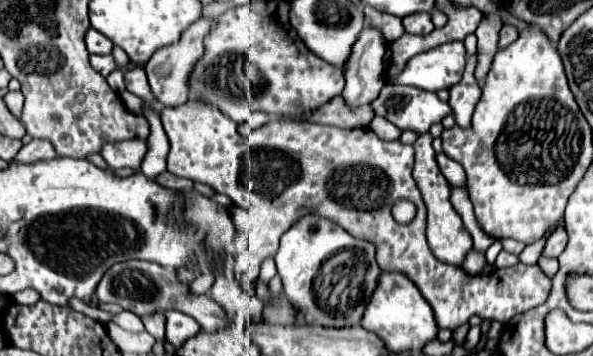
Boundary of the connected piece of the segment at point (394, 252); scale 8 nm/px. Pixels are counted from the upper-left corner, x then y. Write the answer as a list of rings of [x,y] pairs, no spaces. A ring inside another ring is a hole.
[[[189,99],[181,107],[163,107],[161,117],[171,143],[167,171],[177,177],[187,177],[191,181],[211,185],[217,193],[227,195],[233,203],[249,213],[251,231],[245,265],[247,273],[251,273],[253,277],[257,277],[261,261],[275,255],[281,235],[303,215],[315,213],[333,219],[353,237],[373,243],[377,247],[377,263],[383,271],[405,271],[405,275],[419,287],[427,303],[433,307],[439,329],[455,331],[459,325],[467,323],[471,315],[479,315],[481,319],[491,319],[505,325],[513,315],[525,313],[527,309],[545,303],[549,295],[551,281],[539,265],[519,263],[513,267],[495,269],[491,275],[469,275],[463,271],[463,267],[453,267],[433,257],[425,239],[425,203],[415,185],[415,179],[411,177],[411,145],[403,145],[401,141],[383,141],[369,127],[337,129],[331,125],[319,125],[309,121],[303,123],[287,117],[273,117],[267,125],[253,131],[249,137],[241,137],[237,131],[237,123],[233,123],[215,107],[197,99]],[[403,197],[411,199],[417,205],[417,215],[409,225],[399,225],[391,215],[393,203]]]

